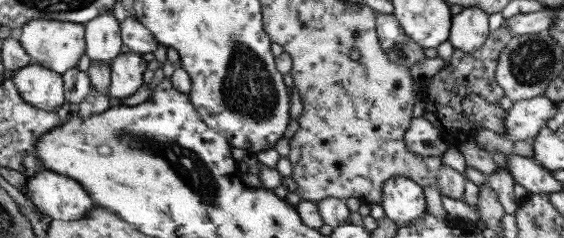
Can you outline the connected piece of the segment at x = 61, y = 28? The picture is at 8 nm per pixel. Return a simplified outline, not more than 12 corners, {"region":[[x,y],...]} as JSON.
{"region":[[30,19],[31,64],[60,74],[87,55],[85,24]]}

